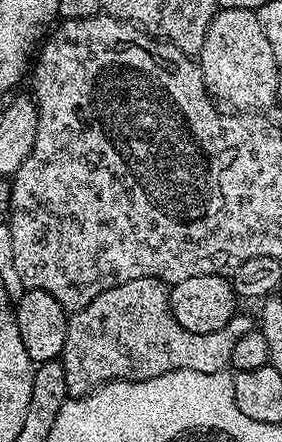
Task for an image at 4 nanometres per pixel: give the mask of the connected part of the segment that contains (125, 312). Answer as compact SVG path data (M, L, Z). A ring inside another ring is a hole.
M132 279L123 281L95 297L91 305L72 312L67 325L67 341L61 350L63 373L67 377L67 389L70 396L84 397L98 391L104 383L118 381L140 381L154 379L172 371L194 371L195 373L219 373L231 364L231 352L243 333L254 330L255 319L244 313L234 315L223 329L215 333L191 333L175 321L171 313L169 293L166 284L160 279Z

